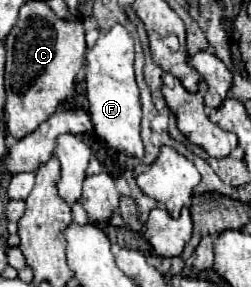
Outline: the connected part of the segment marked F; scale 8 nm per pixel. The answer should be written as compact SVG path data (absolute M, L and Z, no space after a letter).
M115 25L101 33L95 47L89 49L85 57L85 93L95 133L117 153L143 159L143 143L139 137L141 105L133 73L133 59L133 37L123 25Z

